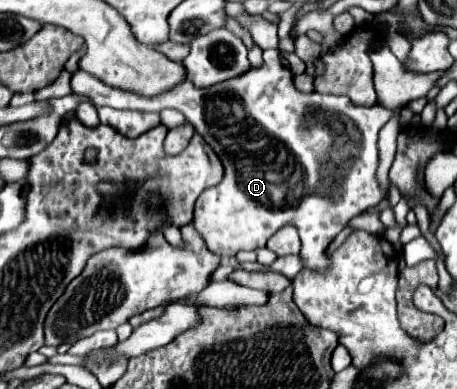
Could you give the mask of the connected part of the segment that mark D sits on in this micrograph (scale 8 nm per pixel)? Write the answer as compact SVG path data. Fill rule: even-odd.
M275 48L263 52L263 66L249 68L247 74L241 74L239 78L229 78L227 82L219 82L209 88L197 88L187 80L175 86L175 90L169 90L167 94L159 94L157 98L145 98L127 90L111 88L81 70L71 74L71 88L75 94L87 96L97 108L111 106L119 110L141 112L161 112L165 108L179 110L197 130L197 134L201 134L203 140L215 150L225 168L223 182L219 182L219 186L207 188L195 202L195 228L199 230L207 248L213 254L235 256L239 250L261 248L281 226L295 224L301 238L301 256L305 262L303 268L323 270L329 262L327 246L331 244L331 240L345 228L345 224L353 216L365 212L369 206L377 206L387 196L387 192L383 190L383 186L379 186L377 180L377 134L391 118L391 110L379 104L353 104L347 96L299 92L293 84L293 77L291 70L281 64L279 50ZM329 116L333 116L335 122L345 124L345 148L335 144L337 130L331 128ZM333 148L337 148L335 158L331 156Z

